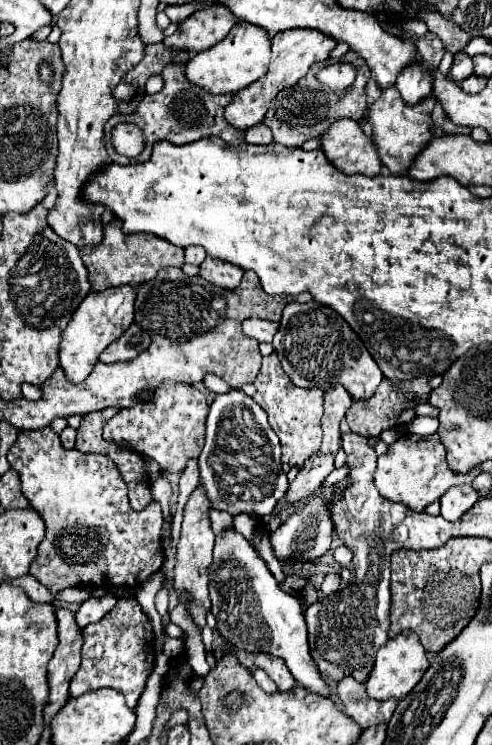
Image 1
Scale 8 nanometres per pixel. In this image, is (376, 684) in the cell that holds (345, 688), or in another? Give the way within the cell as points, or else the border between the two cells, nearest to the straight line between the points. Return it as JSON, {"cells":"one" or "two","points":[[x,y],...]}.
{"cells":"two","points":[[365,683],[366,694],[368,694],[370,698],[373,698],[377,701],[386,701],[391,699],[396,699],[399,701]]}

